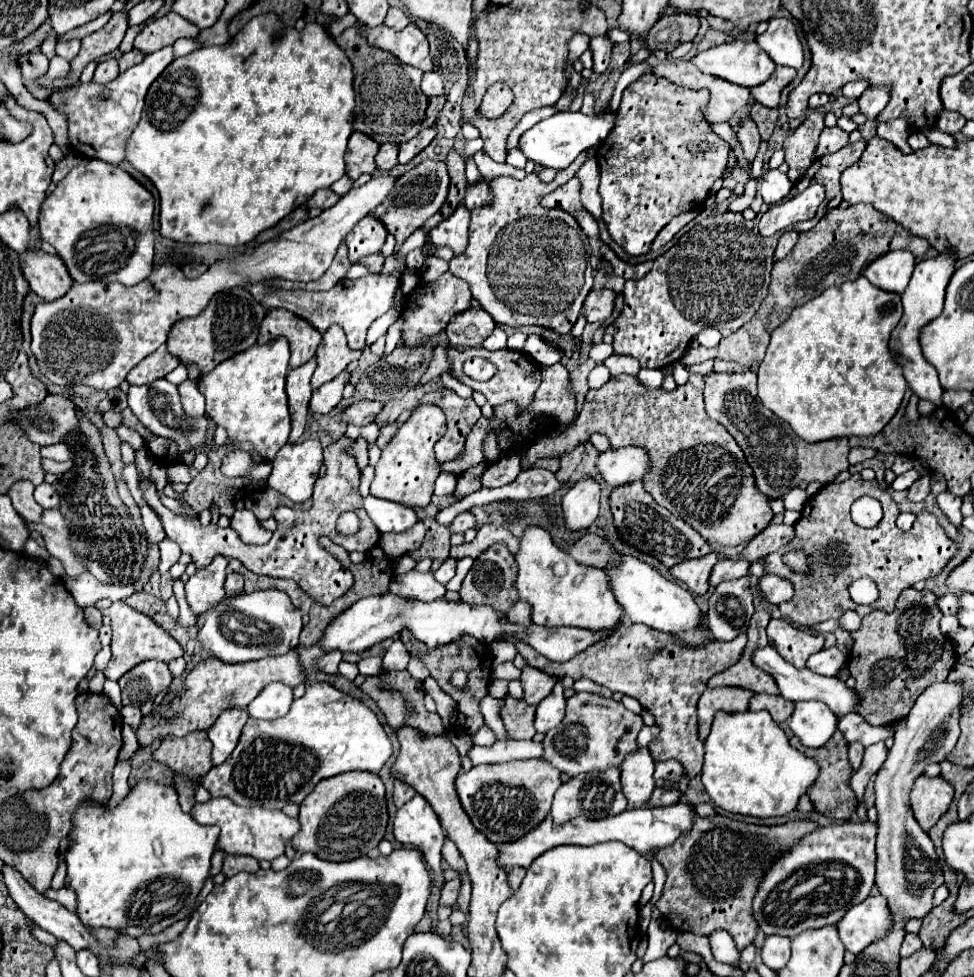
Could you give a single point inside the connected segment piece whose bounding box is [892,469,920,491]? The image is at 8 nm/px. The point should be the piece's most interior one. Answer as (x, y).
(903, 481)

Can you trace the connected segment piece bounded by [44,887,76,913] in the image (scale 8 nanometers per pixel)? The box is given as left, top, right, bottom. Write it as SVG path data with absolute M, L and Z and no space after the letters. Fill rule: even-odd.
M62 887L62 889L50 889L50 891L46 891L44 893L44 897L50 897L50 899L54 899L54 901L58 901L58 903L62 903L68 911L72 911L72 913L76 913L76 895L70 891L70 889L66 889L66 887Z

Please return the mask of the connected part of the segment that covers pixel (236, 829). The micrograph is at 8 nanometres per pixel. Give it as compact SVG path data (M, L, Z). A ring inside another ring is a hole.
M218 797L210 799L206 803L196 803L190 811L190 815L202 823L202 825L218 825L220 841L218 847L224 853L236 853L236 855L252 855L258 861L262 859L276 859L284 853L286 843L300 831L300 823L294 817L288 817L280 809L262 809L262 807L240 807L232 803L230 799Z

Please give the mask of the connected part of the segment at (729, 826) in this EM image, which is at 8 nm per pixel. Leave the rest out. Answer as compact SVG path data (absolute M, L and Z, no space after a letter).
M726 815L696 817L688 835L656 853L668 873L664 893L656 903L658 911L676 931L710 935L714 929L726 929L738 949L744 949L760 929L752 919L752 899L760 879L764 879L764 871L818 827L810 819L792 819L782 825L750 825Z

